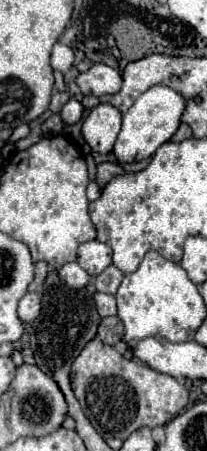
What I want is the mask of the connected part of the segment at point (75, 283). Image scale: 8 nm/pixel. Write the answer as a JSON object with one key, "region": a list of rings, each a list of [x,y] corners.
{"region":[[[68,262],[68,264],[60,266],[58,276],[60,276],[60,280],[64,280],[74,290],[84,288],[90,282],[90,274],[78,262]]]}

